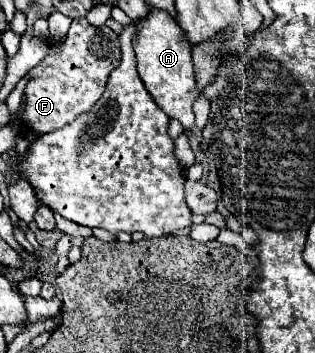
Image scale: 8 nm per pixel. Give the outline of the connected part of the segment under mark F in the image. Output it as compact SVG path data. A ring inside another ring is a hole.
M78 17L72 21L66 43L58 47L50 47L50 55L30 69L30 81L24 91L24 111L22 111L22 121L26 127L34 129L36 133L50 133L56 129L62 129L64 125L72 123L80 113L86 113L92 109L92 105L102 97L106 89L106 81L112 69L120 65L120 39L110 27L92 27L84 17Z

